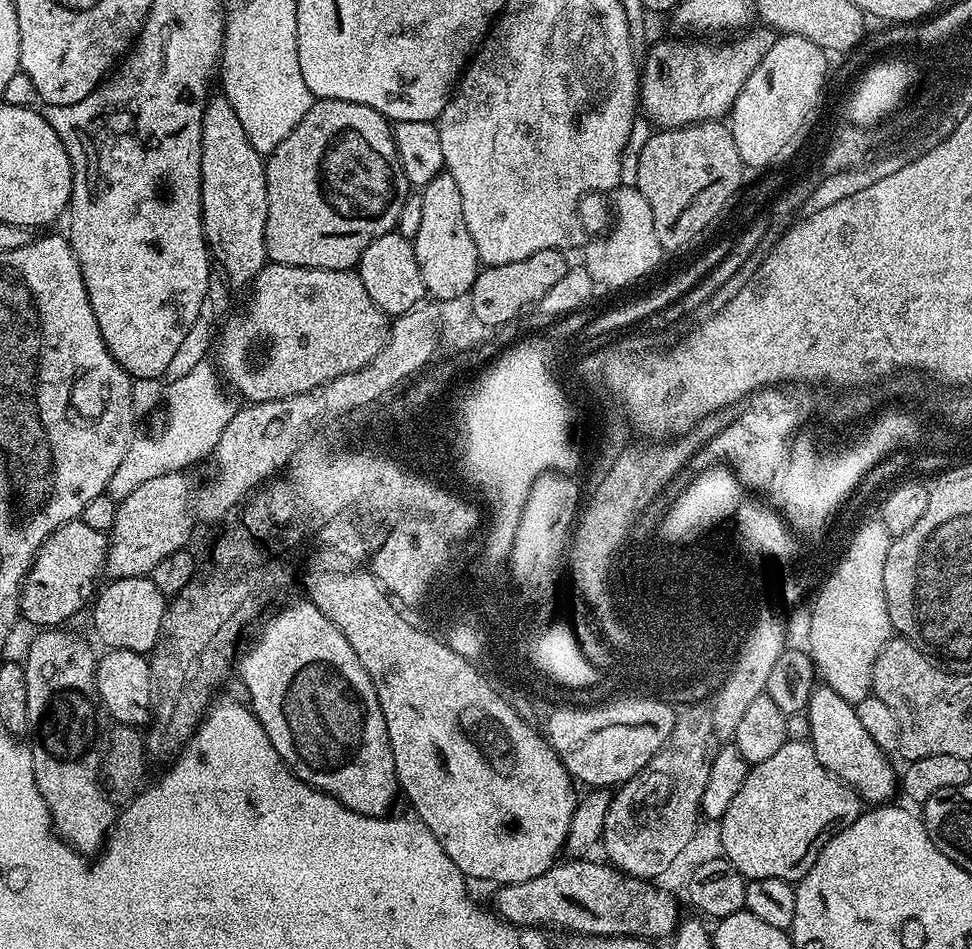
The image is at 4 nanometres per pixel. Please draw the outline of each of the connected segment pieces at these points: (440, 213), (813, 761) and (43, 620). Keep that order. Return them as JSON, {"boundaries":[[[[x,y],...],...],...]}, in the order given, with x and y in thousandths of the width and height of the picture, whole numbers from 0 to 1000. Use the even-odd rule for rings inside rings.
{"boundaries":[[[[454,183],[444,189],[431,205],[434,209],[434,234],[424,254],[424,262],[430,272],[430,285],[434,289],[437,309],[449,318],[480,312],[486,307],[496,279],[492,259],[488,259],[484,242],[479,242],[471,192],[467,192],[463,184]]],[[[812,780],[805,786],[805,790],[800,790],[793,799],[788,799],[788,803],[780,803],[771,808],[763,832],[759,832],[755,845],[751,845],[747,858],[740,864],[744,905],[750,906],[770,927],[803,925],[802,919],[811,919],[815,910],[832,905],[836,897],[835,888],[840,884],[843,886],[853,876],[851,872],[856,867],[865,866],[870,858],[884,857],[886,851],[885,840],[854,811],[850,811],[846,803],[842,803],[842,795],[837,795],[831,780]]],[[[83,548],[68,550],[37,581],[33,600],[21,619],[21,647],[41,664],[69,659],[69,653],[96,631],[99,610],[109,603],[112,566]]]]}

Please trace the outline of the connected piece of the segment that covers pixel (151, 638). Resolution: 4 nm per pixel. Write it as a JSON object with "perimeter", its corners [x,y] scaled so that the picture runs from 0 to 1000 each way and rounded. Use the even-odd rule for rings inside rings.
{"perimeter":[[[124,607],[98,625],[95,641],[95,662],[108,684],[124,683],[145,689],[155,688],[165,675],[165,661],[171,630],[155,607]]]}

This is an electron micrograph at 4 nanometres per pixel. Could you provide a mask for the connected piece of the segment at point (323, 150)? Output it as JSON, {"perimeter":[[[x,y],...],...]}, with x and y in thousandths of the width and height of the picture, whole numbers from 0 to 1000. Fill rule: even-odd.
{"perimeter":[[[326,104],[315,116],[311,129],[274,169],[274,263],[279,277],[357,287],[369,279],[372,263],[385,251],[406,241],[422,195],[412,174],[403,137],[399,123],[368,107]]]}

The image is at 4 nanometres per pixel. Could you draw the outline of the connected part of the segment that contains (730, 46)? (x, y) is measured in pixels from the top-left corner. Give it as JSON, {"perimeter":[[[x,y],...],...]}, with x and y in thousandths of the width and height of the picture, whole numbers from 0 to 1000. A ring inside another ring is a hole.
{"perimeter":[[[775,28],[766,41],[761,38],[747,47],[735,48],[712,42],[677,45],[668,55],[664,67],[662,64],[658,76],[658,110],[662,117],[664,114],[666,120],[677,130],[675,132],[682,136],[702,135],[708,131],[748,123],[767,82],[772,82],[776,70],[784,65],[788,53],[792,53],[794,47],[795,31],[781,28]]]}

